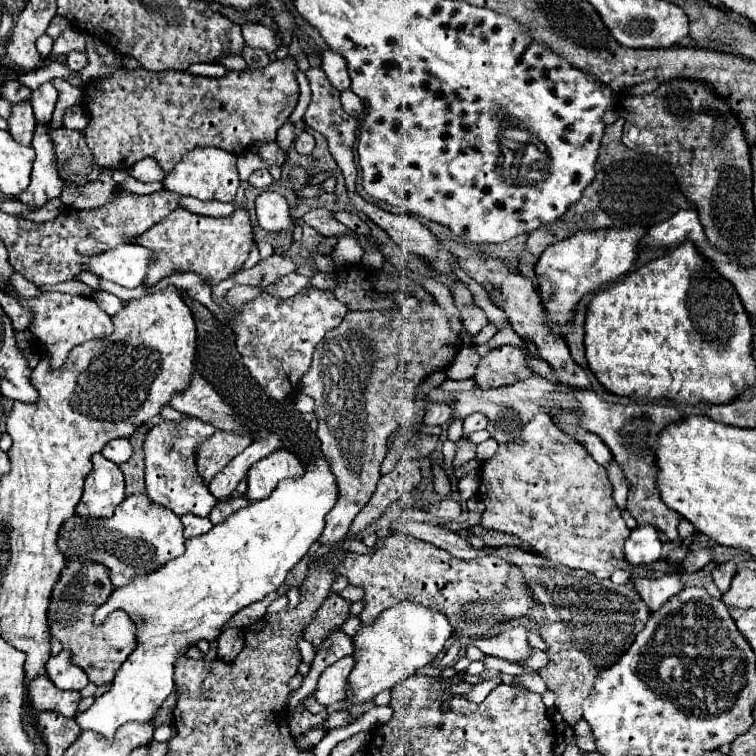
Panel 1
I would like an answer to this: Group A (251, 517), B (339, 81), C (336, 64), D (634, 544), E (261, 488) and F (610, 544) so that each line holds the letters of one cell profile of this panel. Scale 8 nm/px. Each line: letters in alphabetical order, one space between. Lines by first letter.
A
B C
D
E
F

